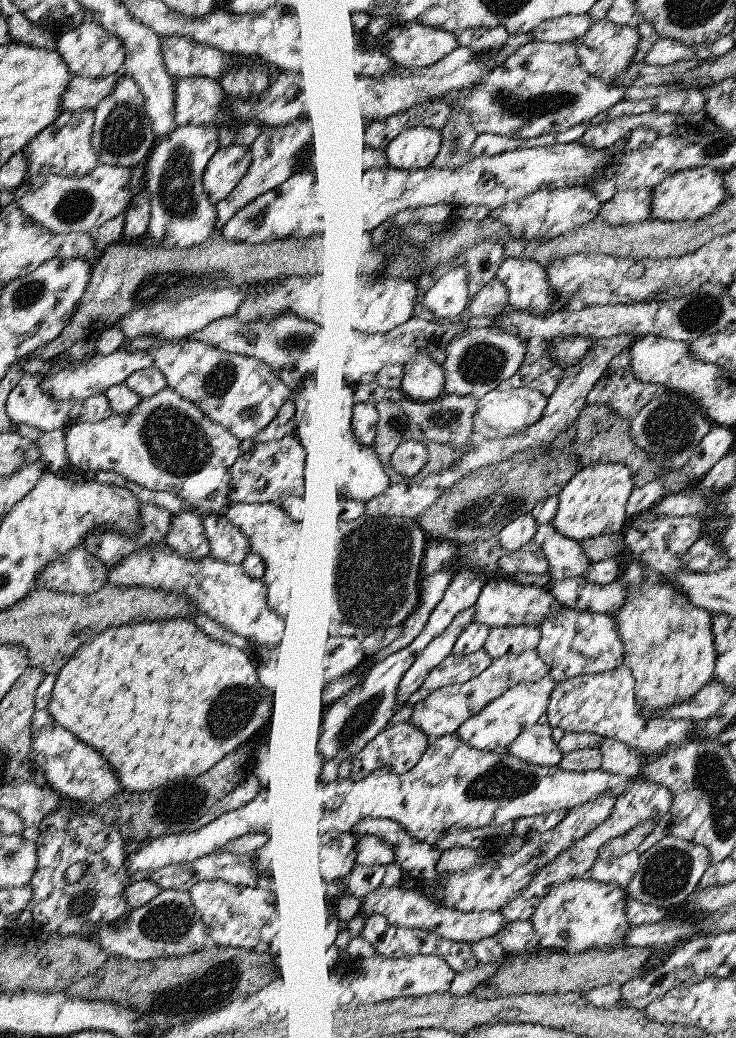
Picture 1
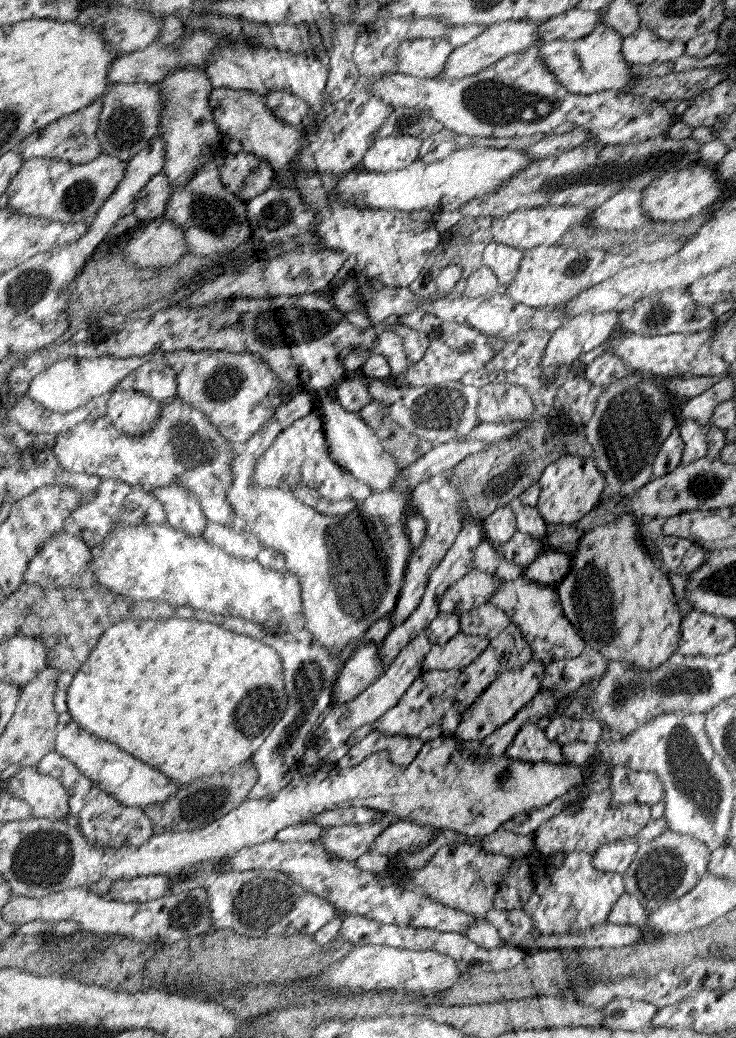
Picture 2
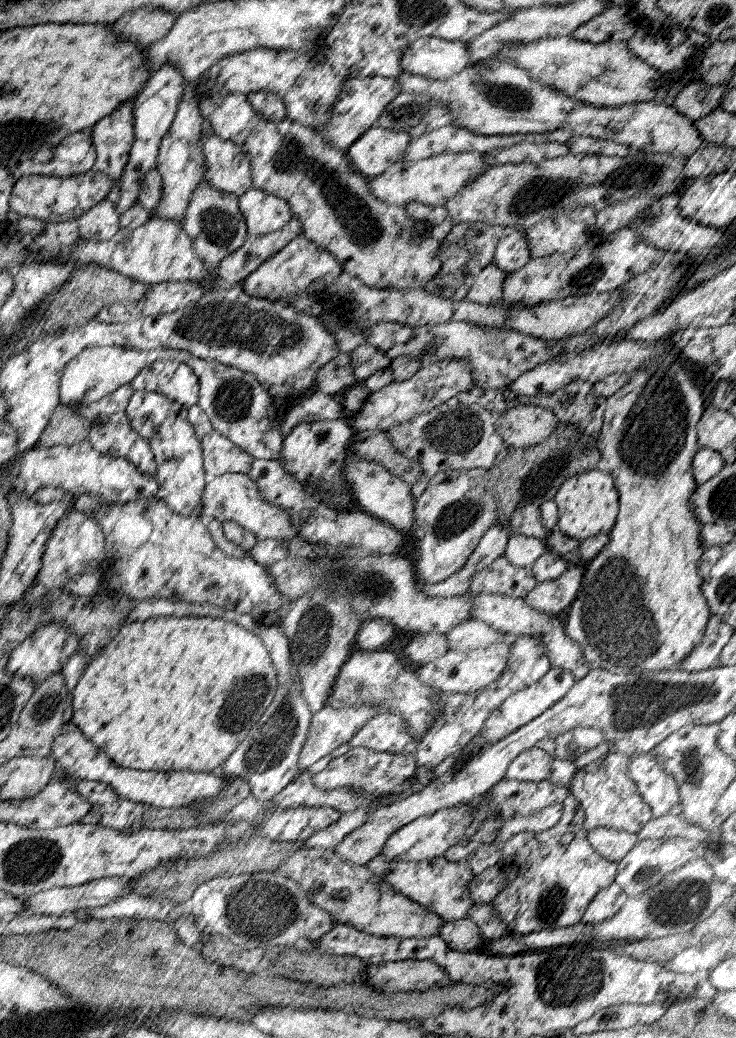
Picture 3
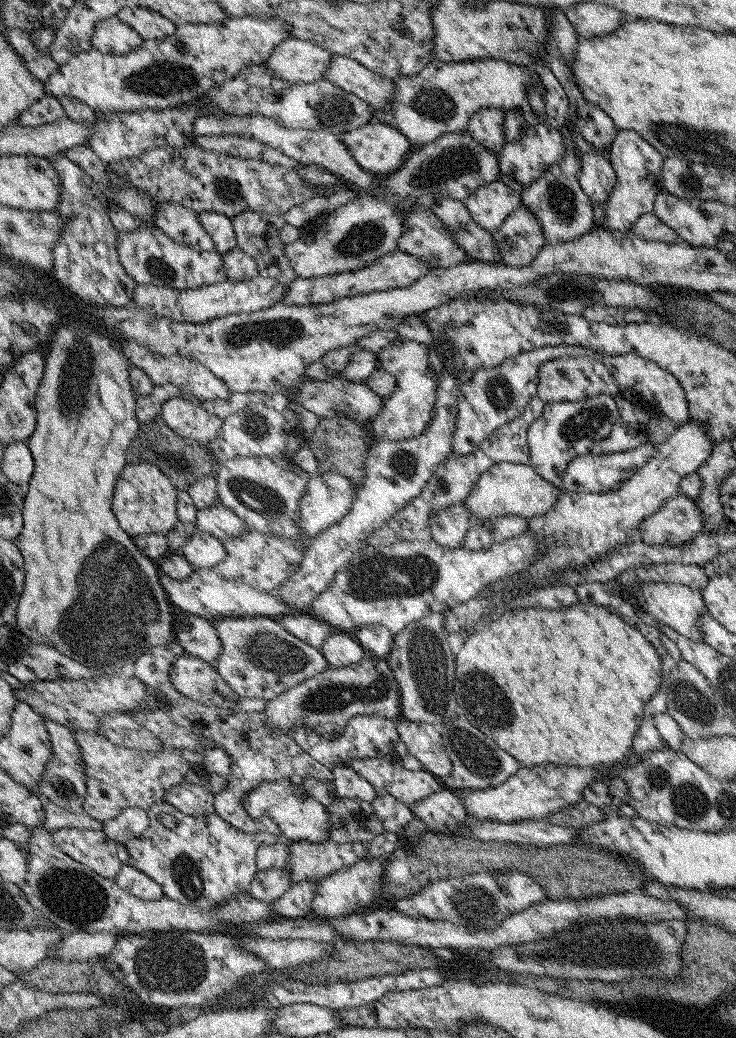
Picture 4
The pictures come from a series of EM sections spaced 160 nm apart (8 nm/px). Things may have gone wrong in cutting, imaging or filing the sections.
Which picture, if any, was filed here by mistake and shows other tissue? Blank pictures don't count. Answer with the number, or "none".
none

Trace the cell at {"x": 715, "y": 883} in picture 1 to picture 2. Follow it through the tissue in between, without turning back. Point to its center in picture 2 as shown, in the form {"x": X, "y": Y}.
{"x": 726, "y": 862}

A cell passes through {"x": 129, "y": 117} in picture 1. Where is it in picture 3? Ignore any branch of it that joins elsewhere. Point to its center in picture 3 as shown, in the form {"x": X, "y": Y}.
{"x": 112, "y": 139}

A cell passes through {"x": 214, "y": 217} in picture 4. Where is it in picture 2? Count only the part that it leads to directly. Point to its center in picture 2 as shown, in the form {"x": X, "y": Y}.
{"x": 504, "y": 261}

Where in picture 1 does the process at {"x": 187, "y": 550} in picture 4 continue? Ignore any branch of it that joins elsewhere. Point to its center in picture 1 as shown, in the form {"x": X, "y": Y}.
{"x": 516, "y": 533}

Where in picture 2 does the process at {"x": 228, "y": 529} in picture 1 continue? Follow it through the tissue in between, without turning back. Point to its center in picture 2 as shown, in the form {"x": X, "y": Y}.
{"x": 243, "y": 546}

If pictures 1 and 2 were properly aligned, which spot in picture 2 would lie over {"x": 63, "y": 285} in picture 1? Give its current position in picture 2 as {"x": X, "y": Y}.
{"x": 65, "y": 278}

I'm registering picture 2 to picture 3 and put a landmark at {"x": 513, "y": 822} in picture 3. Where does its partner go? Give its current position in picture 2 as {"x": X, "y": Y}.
{"x": 516, "y": 811}

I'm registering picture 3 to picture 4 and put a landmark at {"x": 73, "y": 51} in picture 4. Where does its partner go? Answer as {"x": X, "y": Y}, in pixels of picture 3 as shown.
{"x": 688, "y": 69}

